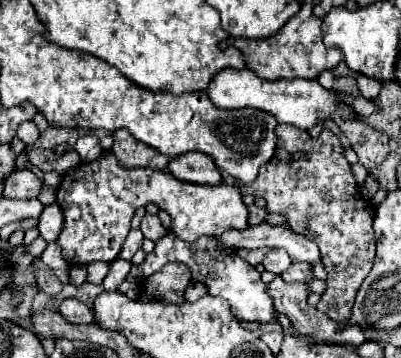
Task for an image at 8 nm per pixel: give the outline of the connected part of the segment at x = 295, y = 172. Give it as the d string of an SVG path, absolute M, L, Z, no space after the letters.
M278 125L274 133L278 135L278 147L300 149L304 151L304 157L298 161L272 158L270 163L262 167L254 183L240 187L240 193L264 197L268 213L284 215L292 231L312 239L318 245L322 265L328 271L328 277L326 291L322 293L316 307L324 311L330 319L344 321L350 317L356 291L374 263L374 207L370 207L368 201L364 201L358 193L358 183L352 175L352 167L344 157L340 139L332 131L322 129L320 137L312 139L304 129Z

